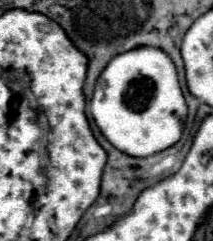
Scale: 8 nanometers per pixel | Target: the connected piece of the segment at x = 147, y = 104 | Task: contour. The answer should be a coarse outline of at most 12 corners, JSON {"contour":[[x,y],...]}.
{"contour":[[169,55],[113,57],[89,109],[131,157],[175,145],[187,119]]}

